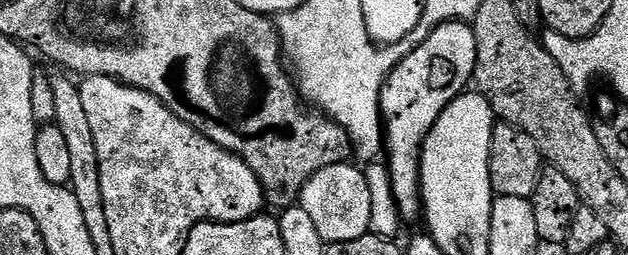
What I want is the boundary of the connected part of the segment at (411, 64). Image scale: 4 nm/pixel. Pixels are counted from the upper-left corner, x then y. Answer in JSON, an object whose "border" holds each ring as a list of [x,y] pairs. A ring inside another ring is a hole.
{"border":[[[468,21],[444,22],[436,26],[423,44],[417,48],[389,74],[381,92],[381,117],[384,123],[384,149],[387,151],[387,165],[391,176],[391,186],[395,192],[397,207],[406,223],[422,217],[421,201],[421,149],[427,140],[429,130],[439,120],[443,108],[451,104],[459,95],[466,93],[467,84],[474,81],[476,72],[476,36]]]}

